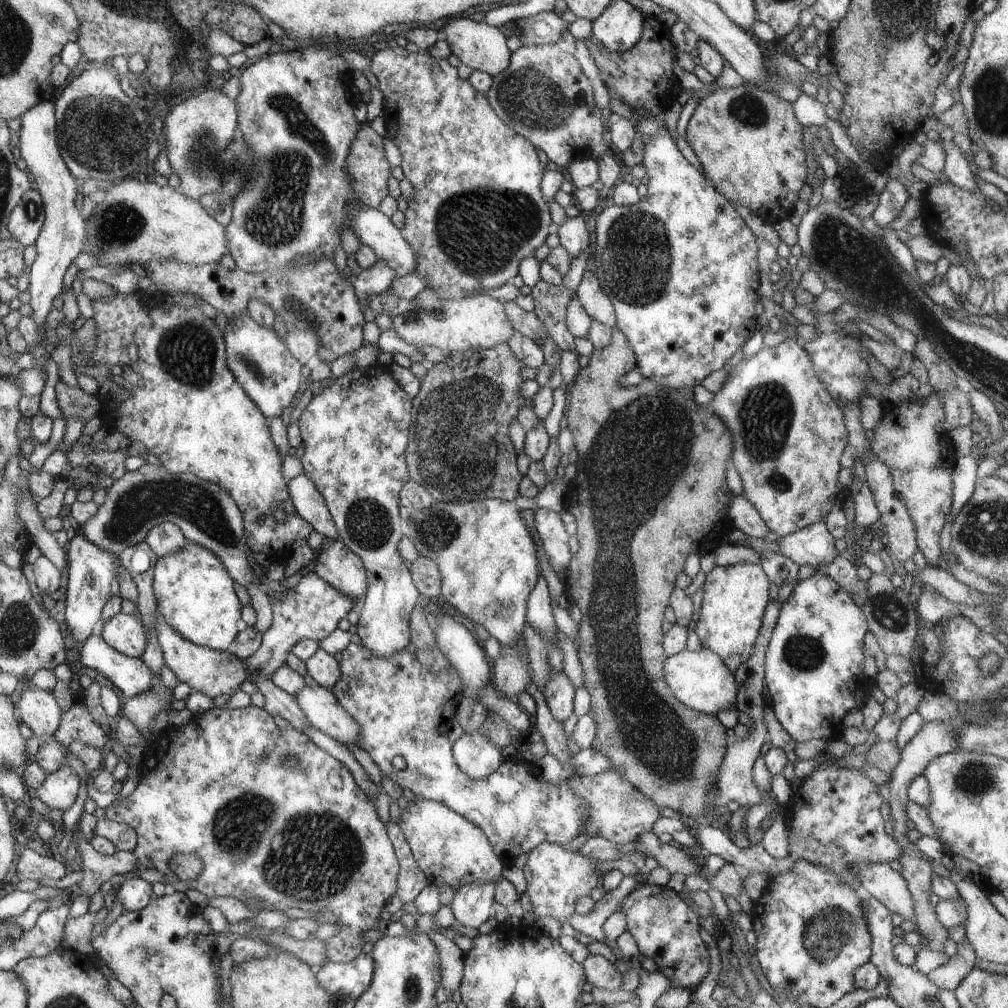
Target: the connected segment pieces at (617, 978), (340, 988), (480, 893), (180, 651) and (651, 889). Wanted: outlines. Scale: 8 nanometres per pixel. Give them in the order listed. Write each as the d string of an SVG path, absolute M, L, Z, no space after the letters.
M589 955L582 962L587 981L596 988L608 988L611 991L619 989L622 982L622 974L616 964L608 961L601 955Z
M360 953L349 963L328 960L318 971L324 988L335 994L338 1002L346 1002L357 999L370 988L374 980L375 959L370 954Z
M475 882L461 886L453 896L450 908L455 922L476 929L482 926L497 908L494 893L497 883Z
M309 570L294 588L286 590L281 595L283 596L280 601L272 599L273 623L266 632L263 632L259 649L249 659L243 661L232 653L201 647L184 638L158 612L157 637L166 666L174 672L180 682L186 682L192 688L192 692L202 692L212 699L216 696L232 696L246 680L252 682L259 678L270 679L276 670L285 664L286 656L298 641L303 639L321 641L336 626L345 624L345 618L350 610L358 609L354 599Z
M638 883L622 899L621 909L626 914L625 930L634 937L638 953L652 958L657 966L655 972L666 976L672 987L680 986L693 993L710 970L709 947L700 937L698 912L686 904L674 889L651 883Z

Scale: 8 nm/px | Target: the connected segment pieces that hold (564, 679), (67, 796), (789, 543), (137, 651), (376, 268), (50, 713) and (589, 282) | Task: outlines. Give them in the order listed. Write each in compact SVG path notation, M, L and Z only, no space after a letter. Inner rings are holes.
M551 668L549 676L547 685L543 688L543 695L552 714L564 724L566 718L573 714L575 688L570 678L562 671Z
M68 764L50 773L34 793L48 808L68 810L80 792L80 776Z
M824 522L814 523L777 540L779 553L795 562L799 567L810 566L815 572L822 565L831 563L838 551Z
M118 613L99 627L102 638L122 654L142 658L146 632L137 616Z
M379 259L376 265L364 269L359 276L352 276L349 281L355 290L358 302L363 305L367 304L372 295L384 294L396 277L397 272Z
M26 684L17 703L20 722L27 724L36 737L50 738L61 724L60 714L63 712L52 693Z
M589 268L583 274L576 296L592 320L604 323L610 328L616 326L617 316L614 305L600 286L594 271Z

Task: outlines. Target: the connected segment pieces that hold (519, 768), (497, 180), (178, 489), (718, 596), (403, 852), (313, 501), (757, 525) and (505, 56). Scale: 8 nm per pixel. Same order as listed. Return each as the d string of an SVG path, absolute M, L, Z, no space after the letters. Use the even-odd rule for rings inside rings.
M350 643L341 653L341 675L332 691L339 699L340 706L359 722L362 730L359 746L370 754L379 766L382 776L392 778L400 786L412 790L416 796L444 803L472 824L479 826L504 866L513 866L520 854L529 853L541 842L563 845L583 832L583 827L589 822L589 812L581 796L567 783L565 777L554 785L546 782L537 764L529 765L511 758L504 758L496 772L480 780L468 776L458 766L456 758L452 758L452 744L446 736L454 724L456 706L463 697L462 679L453 665L448 673L436 673L422 666L418 658L407 649L394 653L390 658L382 658L364 645L355 643ZM396 756L404 758L406 766L403 770L392 765Z
M386 47L371 58L371 71L378 79L378 88L383 92L383 118L388 126L388 136L396 143L402 154L400 168L406 179L414 187L412 200L409 200L402 235L408 244L419 254L419 268L415 275L426 280L426 288L439 292L444 299L464 299L470 295L481 294L510 283L519 274L519 264L526 257L532 257L550 234L548 228L551 221L551 210L541 191L541 180L545 168L540 166L538 152L535 146L523 136L516 134L507 124L498 118L492 110L490 102L484 93L478 92L468 79L458 77L456 67L451 66L446 59L437 59L426 51L411 53L404 47Z
M146 464L138 470L126 471L126 474L122 478L116 479L112 486L106 488L106 491L105 501L97 508L96 514L81 525L76 525L78 534L83 534L91 543L99 546L102 550L107 550L117 556L124 549L139 545L156 525L173 522L182 530L190 543L214 552L223 562L223 565L231 571L232 578L235 578L236 582L240 582L244 586L257 582L250 572L251 568L248 567L246 550L250 550L250 548L246 542L243 513L238 504L219 484L200 479L192 473L172 474L164 466L158 468Z
M741 562L725 567L716 565L706 574L706 579L703 584L704 594L700 616L694 632L696 632L698 638L701 640L701 646L715 652L732 672L743 662L746 662L750 654L752 654L752 647L757 641L757 636L763 623L763 614L769 603L770 583L771 580L759 562Z
M396 821L388 822L388 834L392 834L392 842L396 842L396 850L400 850L400 902L412 902L430 884L429 878L416 862L416 858L407 839Z
M302 474L296 479L287 480L295 509L306 522L315 527L316 532L330 540L339 540L339 529L332 518L327 501L321 494L312 478Z
M732 493L727 515L732 527L739 528L746 536L764 538L770 532L756 507L744 495Z
M452 18L441 30L442 40L450 44L462 64L473 71L482 71L491 77L500 74L510 64L512 52L506 45L507 36L498 28L485 22L479 23L470 18Z

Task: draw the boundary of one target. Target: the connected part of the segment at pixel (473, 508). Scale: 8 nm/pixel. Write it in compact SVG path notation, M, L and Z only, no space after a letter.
M500 499L454 503L437 501L415 514L413 523L416 534L411 542L420 557L428 557L437 564L441 574L442 598L460 614L482 625L502 648L512 647L527 625L527 600L541 573L535 542L515 503Z

